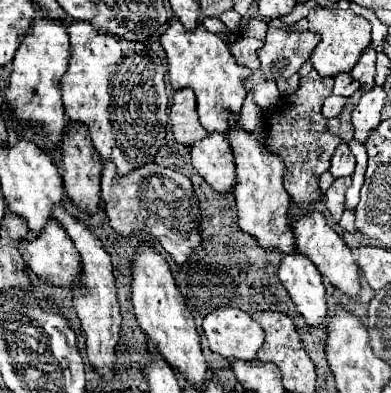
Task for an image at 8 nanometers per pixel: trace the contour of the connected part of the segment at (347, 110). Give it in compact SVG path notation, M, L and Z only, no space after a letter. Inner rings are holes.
M360 91L354 93L354 95L348 99L348 105L344 107L344 111L342 111L340 117L328 121L328 131L332 131L334 135L338 135L342 141L350 141L350 139L352 139L354 129L352 129L350 119L352 119L352 111L354 111L354 107L356 107L358 101L360 101Z

